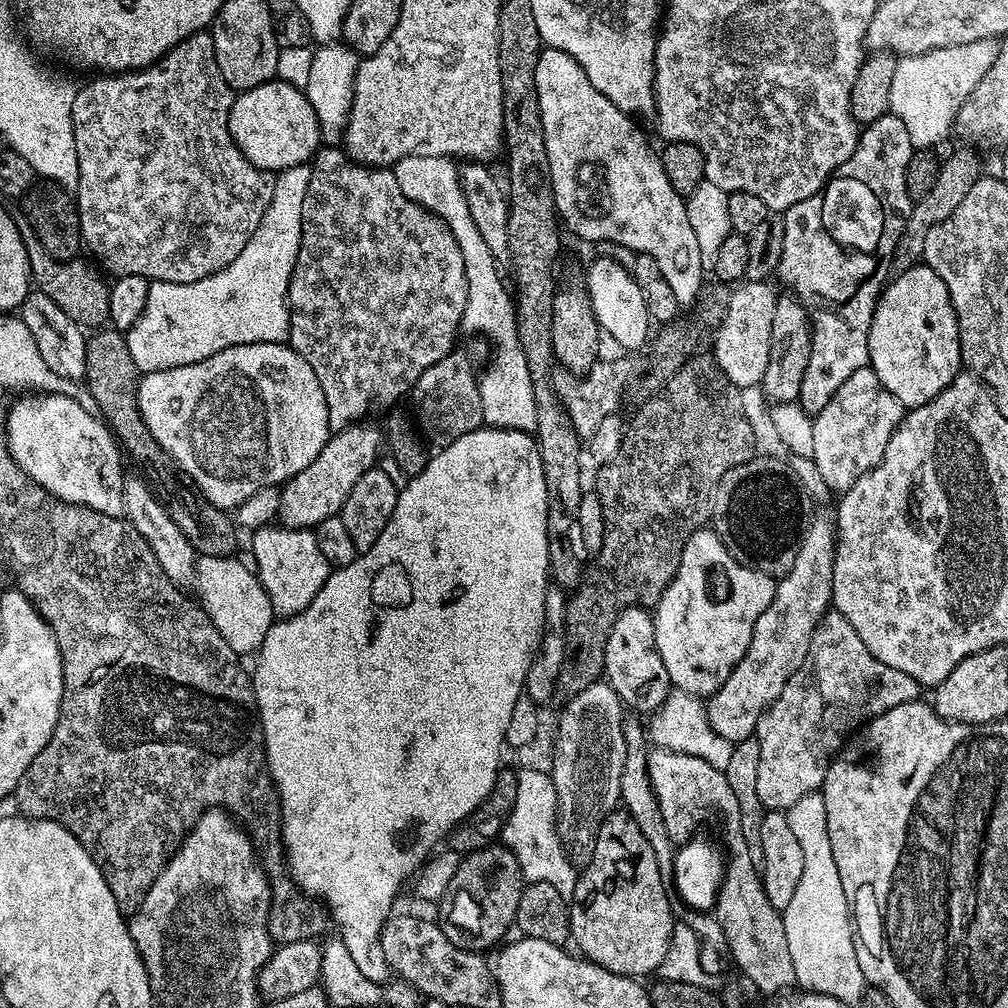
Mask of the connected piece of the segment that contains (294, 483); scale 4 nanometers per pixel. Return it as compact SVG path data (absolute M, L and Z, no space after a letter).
M369 422L348 425L340 432L332 432L322 454L306 466L297 476L292 477L280 488L279 523L285 528L315 529L326 518L340 515L340 508L346 502L354 482L362 478L377 463L376 455L382 452L382 432Z

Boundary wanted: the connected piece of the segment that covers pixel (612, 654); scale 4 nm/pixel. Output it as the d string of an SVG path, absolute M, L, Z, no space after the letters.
M639 606L622 610L606 638L606 654L604 655L604 676L611 688L620 695L621 705L633 708L636 712L651 714L658 711L662 702L666 702L672 688L672 680L666 674L666 666L662 663L662 654L658 654L658 646L654 638L653 613L647 608Z

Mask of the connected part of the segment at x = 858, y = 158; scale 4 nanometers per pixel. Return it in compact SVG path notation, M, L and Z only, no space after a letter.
M889 114L866 125L860 133L854 154L842 162L844 170L856 174L856 182L860 180L860 184L872 192L880 210L880 234L876 244L868 250L846 244L830 232L824 222L826 194L822 190L782 213L784 237L776 276L808 311L808 321L812 324L810 362L806 362L798 401L803 412L821 412L838 386L842 386L854 370L869 367L870 322L882 285L890 272L892 255L896 253L896 245L900 243L914 203L906 190L906 166L913 151L910 134L902 118Z

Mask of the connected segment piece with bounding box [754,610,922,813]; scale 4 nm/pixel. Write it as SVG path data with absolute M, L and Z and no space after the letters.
M825 612L802 666L782 686L782 694L765 708L756 727L758 802L767 811L787 813L798 798L820 792L828 767L849 737L886 710L921 699L920 692L921 684L910 674L878 662L842 614Z

